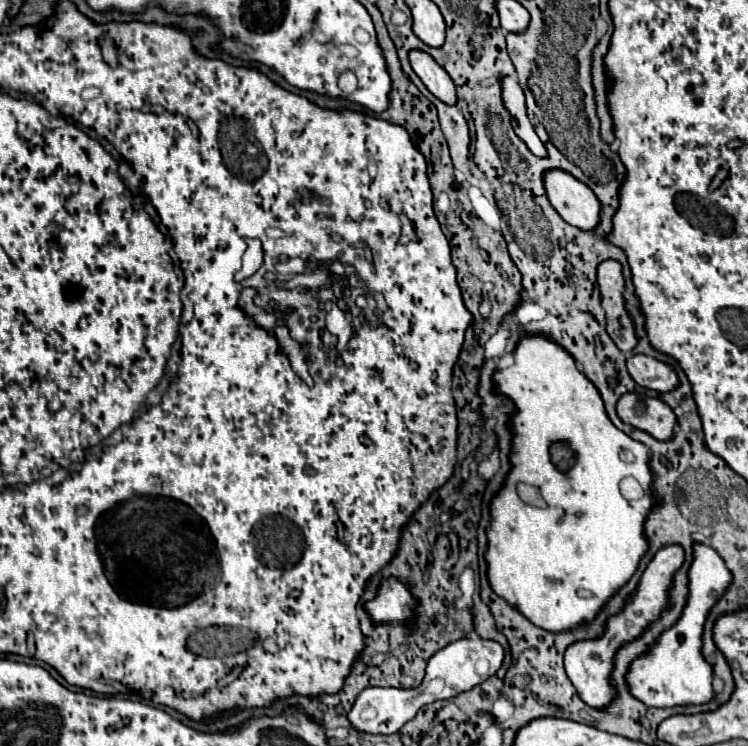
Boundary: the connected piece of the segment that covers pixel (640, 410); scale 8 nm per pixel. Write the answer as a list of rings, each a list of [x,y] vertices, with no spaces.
[[[624,393],[620,397],[618,417],[624,423],[646,431],[660,441],[670,439],[672,429],[676,425],[676,415],[664,401],[638,393]]]

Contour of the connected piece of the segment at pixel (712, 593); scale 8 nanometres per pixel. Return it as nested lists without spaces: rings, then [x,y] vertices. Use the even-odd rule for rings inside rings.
[[[704,543],[692,545],[692,557],[694,559],[688,569],[688,597],[680,619],[670,629],[666,629],[644,655],[636,657],[626,671],[630,693],[650,707],[700,705],[714,697],[712,667],[708,667],[700,655],[702,625],[708,611],[712,609],[712,603],[716,603],[716,599],[720,599],[720,595],[726,591],[732,575],[720,555]]]

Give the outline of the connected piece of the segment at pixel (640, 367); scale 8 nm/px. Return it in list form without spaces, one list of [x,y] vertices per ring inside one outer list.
[[[632,355],[626,359],[626,367],[628,367],[628,373],[632,375],[632,379],[646,389],[666,393],[678,385],[678,377],[676,377],[674,369],[656,361],[654,357]]]

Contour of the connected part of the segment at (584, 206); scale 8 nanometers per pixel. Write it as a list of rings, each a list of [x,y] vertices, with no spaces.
[[[564,169],[544,171],[544,189],[550,205],[570,225],[592,229],[598,223],[600,203],[592,189]]]

